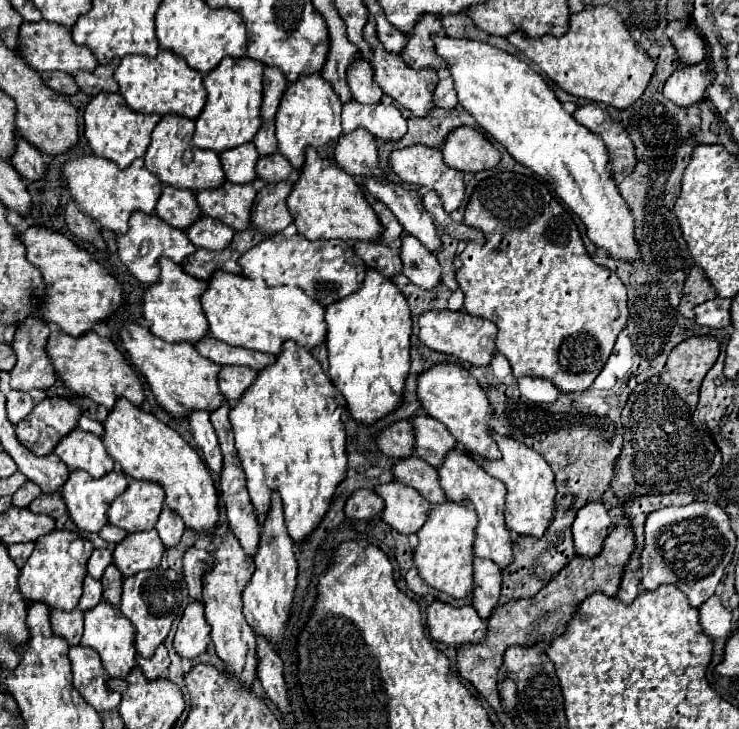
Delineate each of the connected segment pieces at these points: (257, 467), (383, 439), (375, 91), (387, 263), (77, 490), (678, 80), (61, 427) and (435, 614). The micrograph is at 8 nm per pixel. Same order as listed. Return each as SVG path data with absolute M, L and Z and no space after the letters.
M285 344L285 352L277 356L277 364L271 364L265 368L265 372L259 372L257 380L229 412L229 420L235 432L235 448L247 476L247 490L251 494L257 520L263 522L267 518L271 494L277 492L283 502L287 532L295 544L305 542L309 534L321 524L331 506L335 488L345 480L347 454L345 426L339 418L341 412L343 408L335 400L335 386L331 384L329 376L323 372L321 364L297 344Z
M399 420L391 428L383 430L377 438L377 446L385 456L409 458L415 454L415 436L409 420Z
M357 60L349 68L347 82L349 82L351 94L353 94L353 98L357 102L361 102L361 104L379 104L381 102L383 92L381 92L381 88L373 80L371 64L367 64L363 60Z
M357 242L353 244L353 248L367 264L367 268L381 272L385 278L393 278L403 270L399 248L389 248L381 242Z
M73 470L67 478L67 482L63 484L61 488L61 496L67 504L67 510L69 510L69 516L71 520L75 522L75 526L79 530L85 530L85 532L99 532L105 524L107 524L107 508L109 504L125 492L125 488L129 486L129 478L125 474L117 474L117 472L109 472L105 476L101 476L99 480L93 480L87 472L81 472L81 470Z
M707 62L693 66L679 66L665 82L665 96L679 106L689 106L701 100L705 88L711 84L711 70Z
M45 398L15 426L17 440L33 454L51 454L59 440L77 428L81 408L65 398Z
M435 600L427 608L427 626L433 640L451 646L463 646L485 640L487 622L473 606L449 606Z

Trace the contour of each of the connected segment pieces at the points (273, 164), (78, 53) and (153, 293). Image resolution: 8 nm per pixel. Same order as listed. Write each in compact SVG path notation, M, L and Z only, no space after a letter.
M279 152L269 154L269 156L261 156L257 162L257 176L265 182L283 182L289 178L291 174L291 164L285 156L281 156Z
M41 20L41 22L25 22L21 26L19 40L21 40L21 48L19 48L21 56L37 72L43 72L43 70L61 70L61 72L73 74L77 70L89 70L91 72L93 68L97 68L97 60L91 54L91 50L87 46L73 44L71 30L69 28L61 28L61 26L51 24L47 20Z
M161 258L159 266L161 266L159 284L153 284L143 296L143 316L149 322L149 330L157 338L171 344L201 342L209 334L207 318L201 308L201 296L207 290L207 282L185 274L185 270L179 264L171 262L169 258Z

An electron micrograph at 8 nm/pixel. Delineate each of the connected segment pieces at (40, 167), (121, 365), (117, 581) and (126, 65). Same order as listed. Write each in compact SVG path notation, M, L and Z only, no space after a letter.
M17 138L17 148L11 158L11 164L29 182L37 182L47 174L43 154L23 138Z
M55 332L47 340L47 348L55 372L63 378L65 386L75 394L87 396L93 402L105 406L107 410L113 410L119 398L127 398L135 406L141 406L145 402L145 390L137 370L129 366L123 352L117 350L117 346L109 338L101 338L95 332L89 332L81 338L71 338L63 332Z
M111 564L105 570L105 576L101 578L103 584L103 600L109 604L119 604L121 602L121 586L123 586L123 576L117 570L115 564Z
M161 50L155 58L139 54L125 56L115 70L115 80L119 84L119 94L125 98L127 106L141 114L177 114L195 120L207 100L201 72L191 72L185 66L185 60L177 60L173 52L165 50Z

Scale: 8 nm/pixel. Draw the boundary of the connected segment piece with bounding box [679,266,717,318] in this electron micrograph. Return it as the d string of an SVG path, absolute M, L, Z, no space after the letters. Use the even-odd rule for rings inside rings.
M693 266L689 276L687 276L685 288L683 288L683 298L681 298L681 304L679 304L679 312L685 318L693 318L695 316L693 308L697 304L703 304L705 300L715 298L715 296L717 296L717 292L713 290L713 286L707 280L707 276L703 274L703 270L699 266Z

